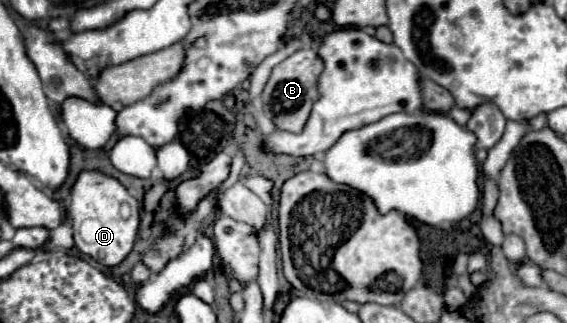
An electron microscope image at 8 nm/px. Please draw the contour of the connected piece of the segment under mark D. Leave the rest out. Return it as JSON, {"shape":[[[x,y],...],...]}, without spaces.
{"shape":[[[97,169],[81,171],[71,187],[67,211],[75,229],[75,247],[81,253],[113,267],[119,265],[133,249],[139,227],[139,203],[115,177]]]}

